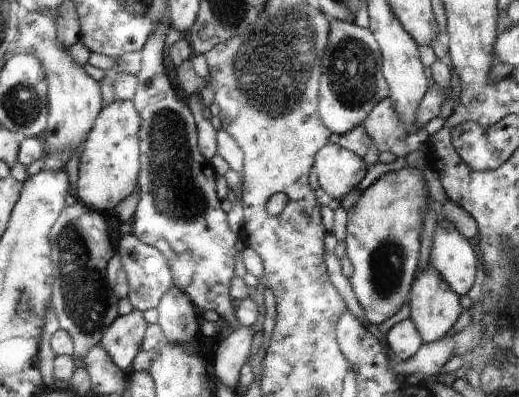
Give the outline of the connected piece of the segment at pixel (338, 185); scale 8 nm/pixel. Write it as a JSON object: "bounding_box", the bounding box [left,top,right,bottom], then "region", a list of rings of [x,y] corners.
{"bounding_box":[315,144,365,201],"region":[[[327,144],[318,151],[315,173],[320,188],[340,201],[365,177],[365,163],[355,152],[337,144]]]}

